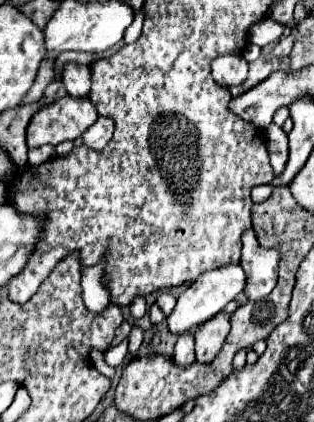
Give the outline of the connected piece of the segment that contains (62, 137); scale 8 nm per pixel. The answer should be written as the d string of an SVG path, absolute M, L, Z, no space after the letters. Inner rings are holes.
M63 97L37 111L27 127L29 149L41 145L59 145L83 135L97 121L99 113L89 99Z

